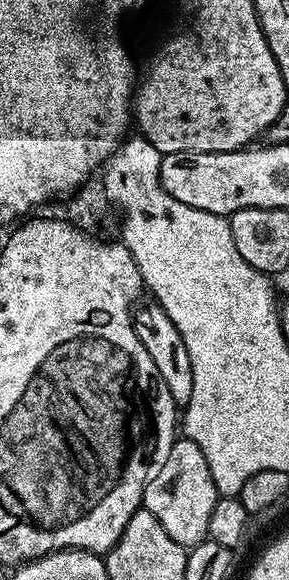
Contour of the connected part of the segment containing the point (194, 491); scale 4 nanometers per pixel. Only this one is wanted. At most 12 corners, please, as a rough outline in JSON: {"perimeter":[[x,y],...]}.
{"perimeter":[[173,441],[143,507],[188,550],[218,499],[203,450]]}

